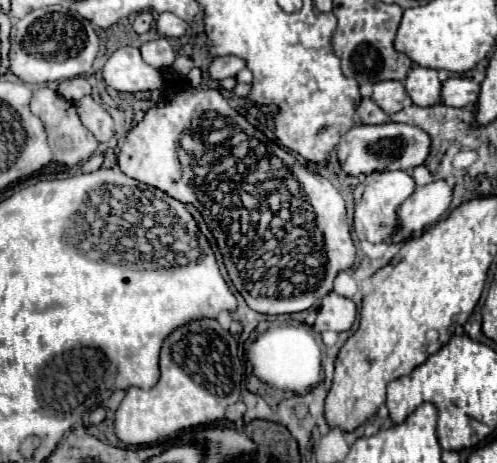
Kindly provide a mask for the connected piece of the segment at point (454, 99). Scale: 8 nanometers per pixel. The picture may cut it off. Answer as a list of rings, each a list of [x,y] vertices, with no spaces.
[[[451,76],[443,82],[441,98],[443,98],[443,104],[461,108],[461,106],[467,106],[469,102],[473,104],[477,100],[477,92],[479,92],[479,84],[471,82],[465,76]]]

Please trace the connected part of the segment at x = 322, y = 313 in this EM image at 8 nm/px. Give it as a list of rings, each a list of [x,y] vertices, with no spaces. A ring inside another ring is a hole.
[[[329,292],[321,300],[313,330],[315,332],[325,332],[325,330],[343,332],[343,330],[349,330],[355,322],[355,316],[357,316],[357,308],[355,308],[353,300],[337,296],[335,292]]]

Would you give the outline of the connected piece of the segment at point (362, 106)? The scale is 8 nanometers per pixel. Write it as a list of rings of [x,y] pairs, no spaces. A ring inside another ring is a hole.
[[[363,96],[361,102],[357,104],[357,116],[363,124],[385,124],[385,122],[389,122],[389,116],[385,112],[381,112],[381,108],[377,108],[377,104],[373,104],[373,100],[367,96]]]

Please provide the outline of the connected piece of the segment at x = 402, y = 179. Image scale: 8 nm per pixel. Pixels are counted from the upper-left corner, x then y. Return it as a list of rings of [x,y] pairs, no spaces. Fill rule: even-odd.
[[[405,170],[373,172],[361,184],[357,184],[353,190],[353,202],[355,202],[353,226],[359,240],[367,240],[371,244],[387,242],[397,226],[397,208],[413,194],[413,190],[415,190],[415,182],[411,178],[411,172]]]

